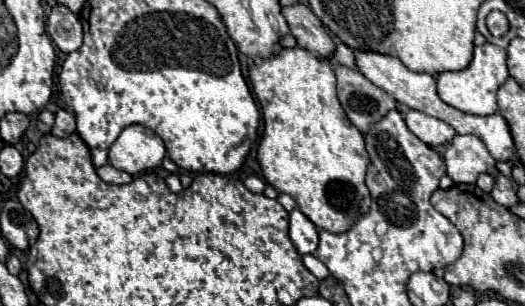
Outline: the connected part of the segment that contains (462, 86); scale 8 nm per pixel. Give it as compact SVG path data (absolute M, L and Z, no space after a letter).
M484 43L482 47L474 49L474 57L470 65L462 71L444 71L436 75L436 87L438 97L448 103L454 109L460 109L470 115L492 115L496 107L496 91L498 87L508 79L508 67L506 67L506 49Z

